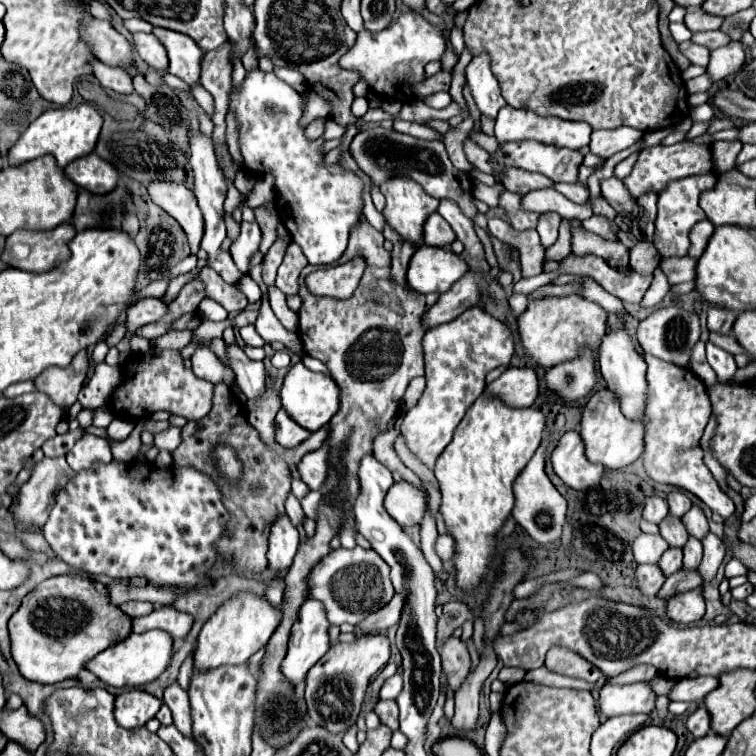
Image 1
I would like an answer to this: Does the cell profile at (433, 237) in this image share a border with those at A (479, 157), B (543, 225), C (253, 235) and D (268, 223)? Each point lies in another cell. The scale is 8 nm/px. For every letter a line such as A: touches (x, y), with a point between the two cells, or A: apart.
A: apart
B: apart
C: apart
D: apart

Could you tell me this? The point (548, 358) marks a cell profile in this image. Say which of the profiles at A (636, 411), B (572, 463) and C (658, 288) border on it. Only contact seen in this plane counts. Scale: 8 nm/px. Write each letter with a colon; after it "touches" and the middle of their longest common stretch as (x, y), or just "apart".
A: touches (600, 344)
B: apart
C: apart

